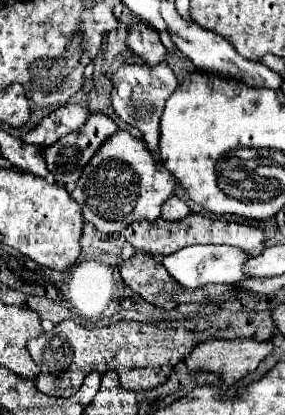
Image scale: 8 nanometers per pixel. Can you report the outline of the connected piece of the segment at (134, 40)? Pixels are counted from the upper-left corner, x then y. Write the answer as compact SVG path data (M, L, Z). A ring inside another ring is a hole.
M133 22L127 28L127 46L133 54L141 56L147 64L159 64L165 60L165 46L159 40L159 32L145 22Z

